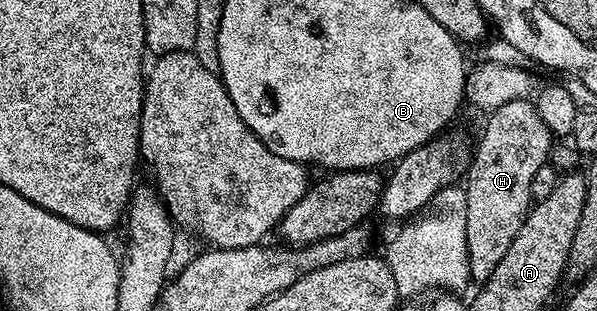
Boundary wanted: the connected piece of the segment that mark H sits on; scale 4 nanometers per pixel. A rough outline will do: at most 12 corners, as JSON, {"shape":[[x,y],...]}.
{"shape":[[530,99],[489,114],[466,171],[470,276],[532,208],[552,134]]}

